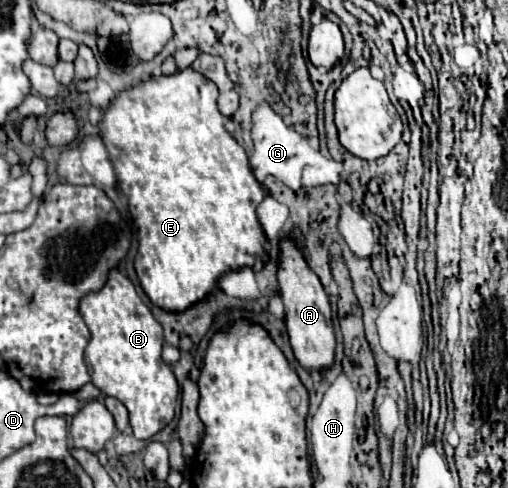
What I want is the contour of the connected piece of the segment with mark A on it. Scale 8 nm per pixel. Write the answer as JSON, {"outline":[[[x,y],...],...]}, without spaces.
{"outline":[[[292,238],[280,240],[280,252],[278,252],[278,286],[280,296],[284,302],[284,318],[286,328],[290,336],[290,346],[294,350],[296,360],[306,370],[324,370],[330,368],[334,362],[334,328],[332,328],[332,310],[328,302],[328,294],[324,292],[324,286],[320,278],[312,272],[308,262],[304,260],[302,252],[298,250],[296,242]]]}

